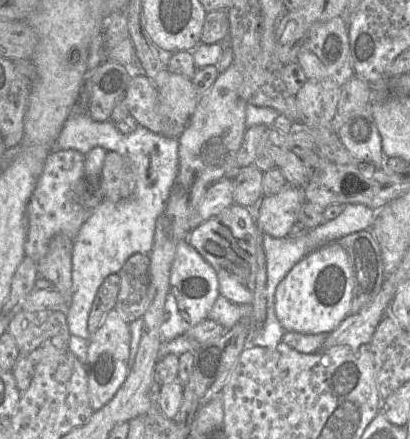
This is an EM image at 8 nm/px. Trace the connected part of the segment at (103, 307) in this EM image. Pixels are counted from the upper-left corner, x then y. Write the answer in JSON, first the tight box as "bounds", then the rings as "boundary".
{"bounds":[88,274,121,337],"boundary":[[[110,274],[98,288],[88,318],[90,337],[101,327],[107,314],[115,308],[120,283],[121,279],[118,274]]]}

